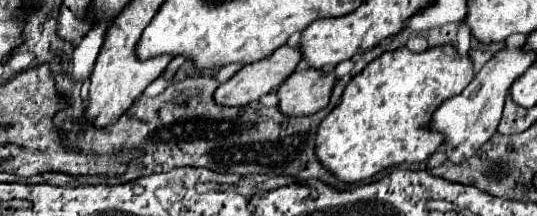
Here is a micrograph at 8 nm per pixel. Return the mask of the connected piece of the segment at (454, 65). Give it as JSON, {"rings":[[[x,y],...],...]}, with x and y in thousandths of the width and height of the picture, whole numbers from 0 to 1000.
{"rings":[[[756,213],[734,241],[715,241],[648,380],[637,472],[596,565],[588,602],[592,750],[644,852],[685,833],[704,796],[752,750],[790,750],[823,667],[823,630],[797,593],[801,537],[827,463],[857,435],[879,361],[883,324],[875,269],[853,259],[845,213],[812,213],[782,250],[764,241]]]}

